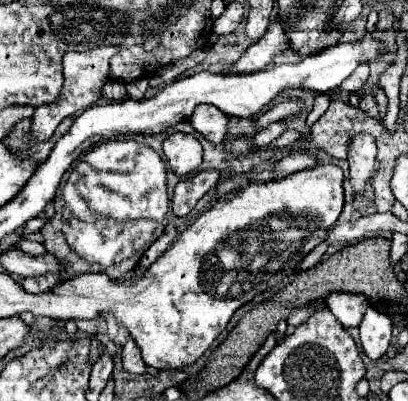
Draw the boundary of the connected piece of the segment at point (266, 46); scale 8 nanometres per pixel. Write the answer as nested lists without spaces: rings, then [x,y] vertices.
[[[275,21],[267,33],[253,43],[243,57],[235,63],[235,73],[253,73],[253,71],[261,71],[265,67],[269,67],[273,63],[275,55],[281,55],[289,49],[289,39],[285,35],[285,29],[289,25]]]

